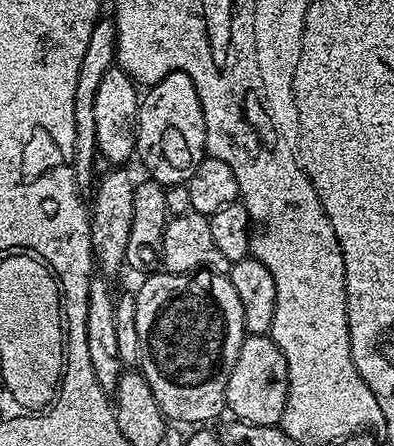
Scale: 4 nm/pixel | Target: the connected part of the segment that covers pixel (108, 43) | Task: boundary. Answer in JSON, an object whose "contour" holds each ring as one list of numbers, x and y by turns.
{"contour":[[98,17,91,28,91,40,87,40,87,52,83,52,83,64,79,64,79,80,75,84,75,152,73,153,73,175,77,190,82,196,92,195,95,189,93,160,98,157,95,140,95,92,103,76,115,64,119,50,117,23,112,17]]}

